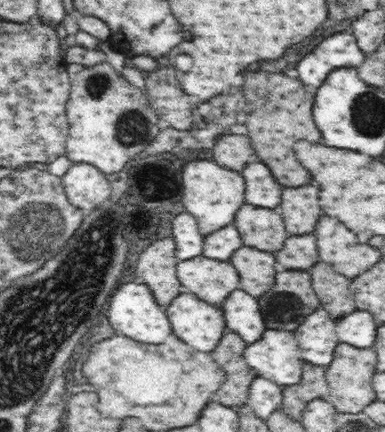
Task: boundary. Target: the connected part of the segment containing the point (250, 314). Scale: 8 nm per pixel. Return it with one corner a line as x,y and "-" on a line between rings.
233,290
221,306
227,330
239,334
248,343
255,343
263,337
266,324
258,300
244,290

